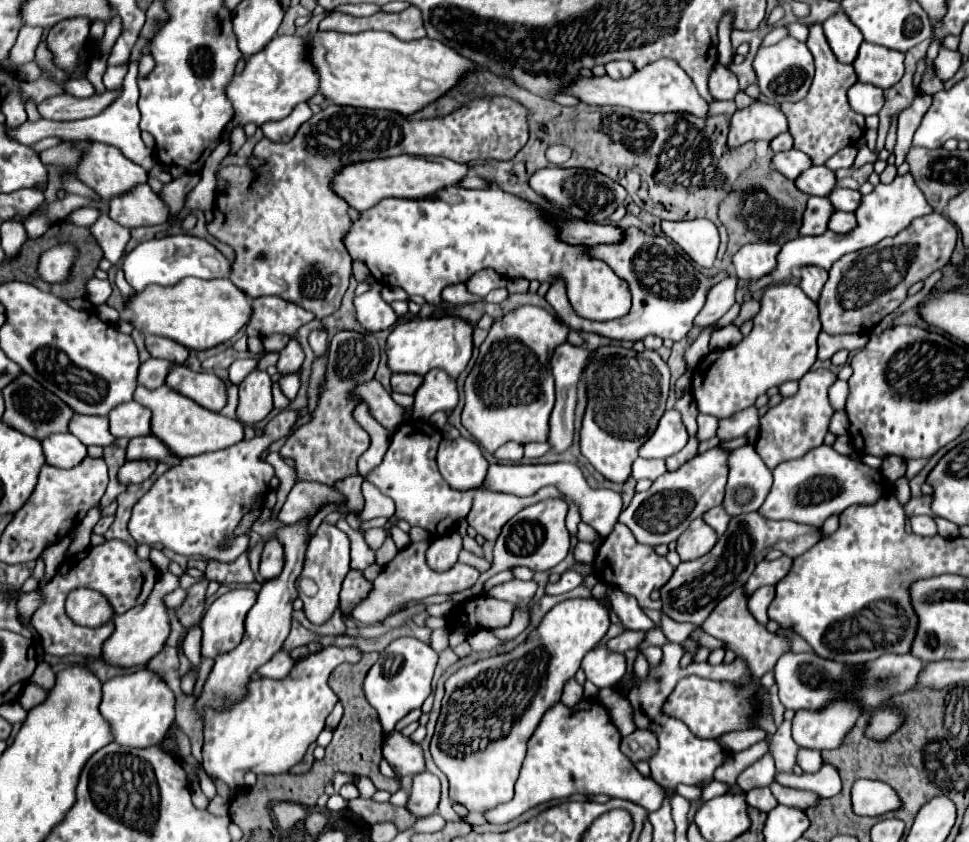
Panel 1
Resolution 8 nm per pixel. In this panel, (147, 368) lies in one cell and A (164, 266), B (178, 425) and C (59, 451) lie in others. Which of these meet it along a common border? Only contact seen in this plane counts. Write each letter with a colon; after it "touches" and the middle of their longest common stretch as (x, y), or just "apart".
A: apart
B: touches (149, 390)
C: apart

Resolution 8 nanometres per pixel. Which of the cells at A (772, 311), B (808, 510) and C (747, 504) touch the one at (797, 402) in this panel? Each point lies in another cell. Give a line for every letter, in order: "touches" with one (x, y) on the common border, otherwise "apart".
A: touches (806, 372)
B: touches (797, 457)
C: touches (761, 459)

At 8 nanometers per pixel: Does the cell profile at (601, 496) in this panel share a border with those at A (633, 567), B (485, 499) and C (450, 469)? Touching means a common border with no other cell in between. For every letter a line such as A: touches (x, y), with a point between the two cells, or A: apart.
A: touches (609, 533)
B: touches (529, 495)
C: touches (487, 473)

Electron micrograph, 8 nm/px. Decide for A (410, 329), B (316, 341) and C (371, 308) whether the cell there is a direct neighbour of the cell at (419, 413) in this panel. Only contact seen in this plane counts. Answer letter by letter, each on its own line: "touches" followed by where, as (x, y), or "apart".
A: touches (443, 370)
B: apart
C: apart

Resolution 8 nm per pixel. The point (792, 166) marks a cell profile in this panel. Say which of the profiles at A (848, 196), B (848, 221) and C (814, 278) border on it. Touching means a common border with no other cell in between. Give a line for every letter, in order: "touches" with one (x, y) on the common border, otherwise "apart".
A: apart
B: apart
C: apart

